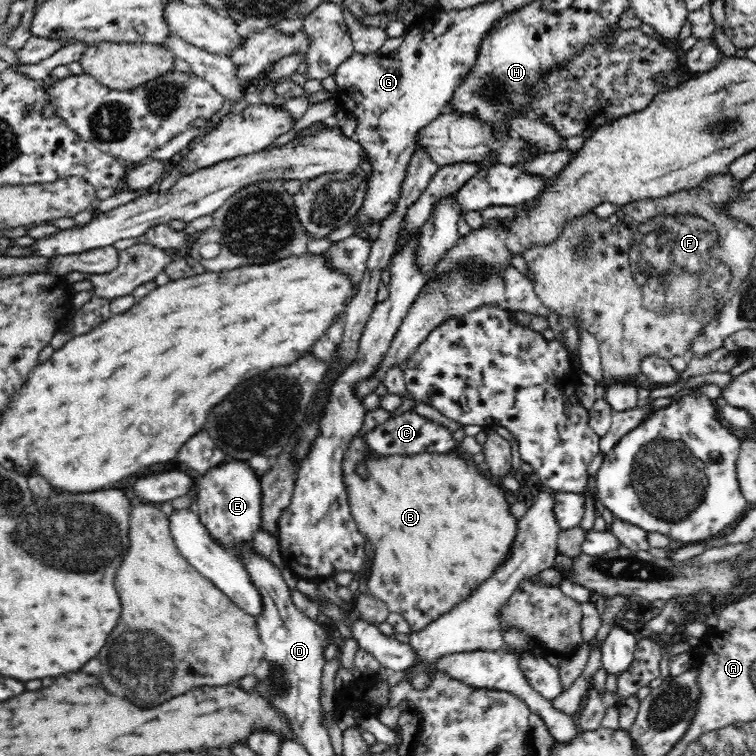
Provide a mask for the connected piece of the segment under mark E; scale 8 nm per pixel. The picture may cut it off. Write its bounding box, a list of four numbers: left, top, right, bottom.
[196,459,262,549]

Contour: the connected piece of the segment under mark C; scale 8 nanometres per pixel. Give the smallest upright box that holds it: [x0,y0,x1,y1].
[356,409,458,474]

